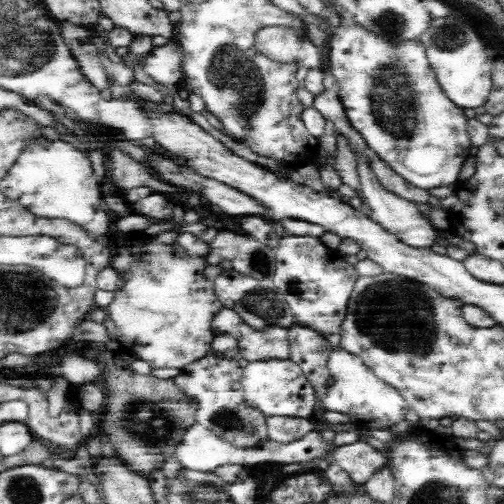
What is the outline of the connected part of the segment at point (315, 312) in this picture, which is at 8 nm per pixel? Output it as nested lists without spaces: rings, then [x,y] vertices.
[[[284,236],[276,248],[276,272],[272,284],[290,304],[296,324],[312,328],[320,336],[340,334],[348,300],[360,274],[350,266],[338,250],[330,250],[322,240],[312,236]]]

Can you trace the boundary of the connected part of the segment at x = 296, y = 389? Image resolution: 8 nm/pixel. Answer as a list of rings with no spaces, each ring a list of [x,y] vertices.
[[[288,360],[254,362],[244,368],[242,386],[248,406],[260,410],[264,416],[288,416],[288,418],[314,418],[316,390],[298,364]]]

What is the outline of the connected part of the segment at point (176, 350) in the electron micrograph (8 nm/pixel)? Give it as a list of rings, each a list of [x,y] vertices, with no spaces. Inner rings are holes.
[[[146,240],[146,244],[130,244],[130,248],[114,248],[110,266],[120,274],[120,286],[114,290],[114,300],[106,308],[116,324],[116,342],[124,352],[136,354],[152,368],[186,368],[188,364],[206,356],[214,342],[212,318],[222,310],[222,300],[214,290],[214,282],[204,278],[206,258],[196,258],[182,248],[170,248],[170,244],[158,244],[158,240]]]

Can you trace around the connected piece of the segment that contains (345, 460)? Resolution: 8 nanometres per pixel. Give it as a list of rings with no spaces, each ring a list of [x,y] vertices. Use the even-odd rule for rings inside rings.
[[[364,440],[336,448],[334,458],[336,464],[340,464],[342,470],[350,474],[350,480],[356,486],[364,486],[378,470],[390,468],[388,456]]]

